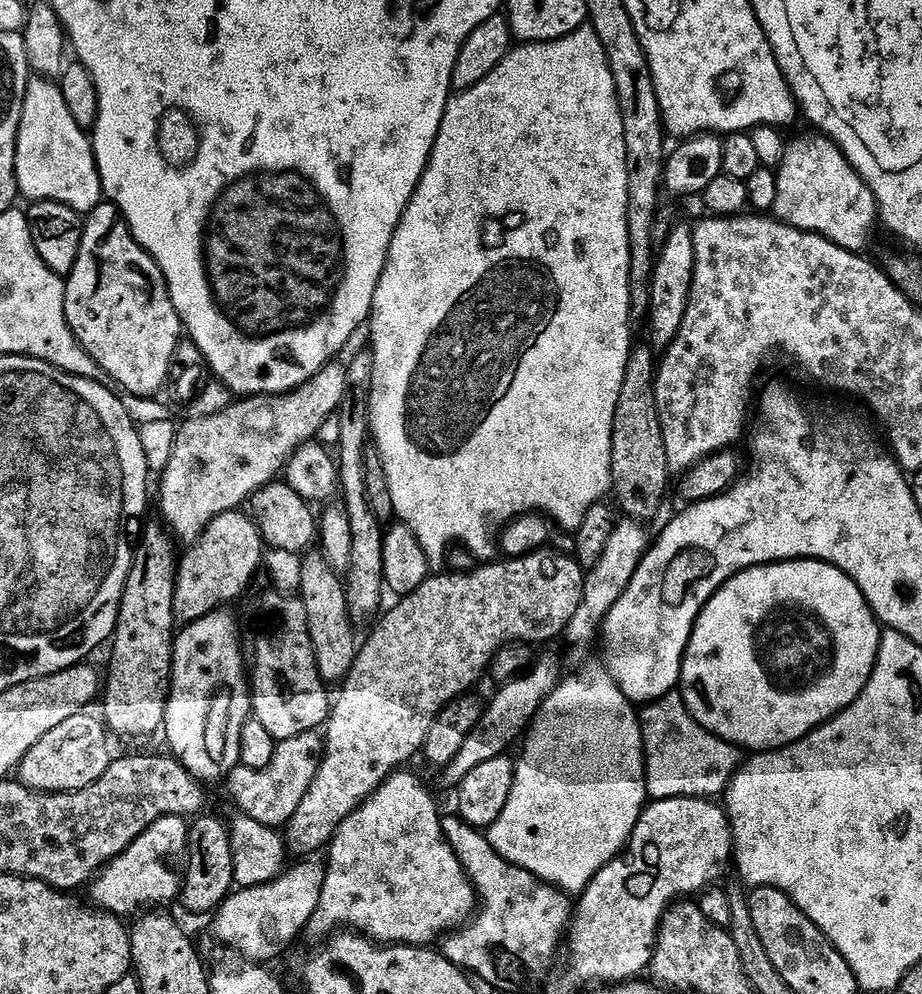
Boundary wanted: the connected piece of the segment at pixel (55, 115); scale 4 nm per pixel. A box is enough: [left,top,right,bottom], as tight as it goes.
[16,78,104,214]

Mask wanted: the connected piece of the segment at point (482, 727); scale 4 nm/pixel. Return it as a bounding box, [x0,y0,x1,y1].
[458,667,558,776]

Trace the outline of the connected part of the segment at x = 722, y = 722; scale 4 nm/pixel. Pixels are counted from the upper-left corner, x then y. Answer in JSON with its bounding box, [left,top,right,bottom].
[678,560,882,754]

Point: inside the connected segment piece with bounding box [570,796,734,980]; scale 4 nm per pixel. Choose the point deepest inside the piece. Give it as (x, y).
(680, 845)

